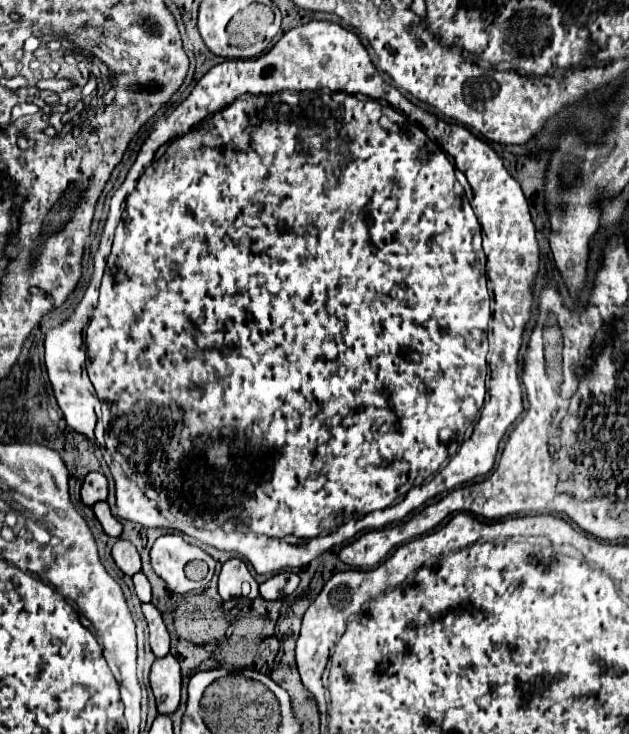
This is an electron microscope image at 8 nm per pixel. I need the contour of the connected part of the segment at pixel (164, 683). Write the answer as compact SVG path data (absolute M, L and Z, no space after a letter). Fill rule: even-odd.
M167 654L151 666L151 688L157 698L159 714L173 714L179 708L181 700L181 670L179 662Z

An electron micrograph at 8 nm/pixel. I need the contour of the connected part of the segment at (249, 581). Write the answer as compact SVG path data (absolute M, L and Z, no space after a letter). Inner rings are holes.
M231 558L223 564L219 572L219 596L223 600L231 600L237 596L247 596L247 598L259 596L257 582L249 574L241 558Z

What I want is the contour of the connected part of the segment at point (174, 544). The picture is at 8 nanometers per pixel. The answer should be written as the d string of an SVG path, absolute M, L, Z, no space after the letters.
M165 534L157 538L151 548L151 566L155 574L167 582L169 590L177 594L187 594L191 590L203 588L211 580L215 570L215 560L207 552L203 552L199 546L185 542L179 534Z

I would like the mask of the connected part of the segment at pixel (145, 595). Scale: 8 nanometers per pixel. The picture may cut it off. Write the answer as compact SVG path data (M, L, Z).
M137 572L133 576L133 586L135 586L135 594L137 594L137 598L141 602L151 602L151 586L149 586L149 582L147 582L143 572Z

